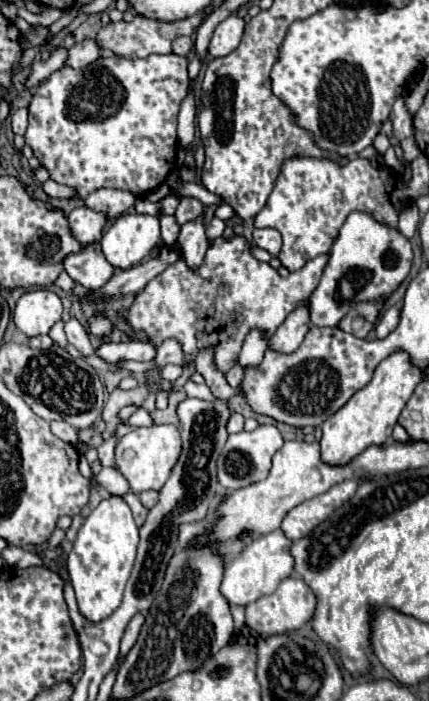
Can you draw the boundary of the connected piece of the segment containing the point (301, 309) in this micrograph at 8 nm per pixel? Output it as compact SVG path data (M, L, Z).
M303 301L289 313L285 323L273 333L269 347L281 353L293 353L301 345L305 333L309 331L309 325L311 325L309 303Z

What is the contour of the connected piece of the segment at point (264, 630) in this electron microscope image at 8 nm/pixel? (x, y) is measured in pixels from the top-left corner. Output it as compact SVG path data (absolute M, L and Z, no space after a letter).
M297 575L287 577L285 581L281 581L281 585L277 587L275 593L259 597L255 603L247 605L247 609L245 609L247 625L251 629L255 629L261 637L295 631L295 629L303 627L307 621L311 621L311 617L315 613L315 605L317 605L317 597L309 589L309 585L305 585L305 581L301 581L301 577L297 577Z

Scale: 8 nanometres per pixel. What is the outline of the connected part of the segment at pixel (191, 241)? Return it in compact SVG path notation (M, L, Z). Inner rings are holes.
M203 217L185 223L181 227L181 235L179 235L179 245L183 249L183 259L189 265L189 269L197 269L197 265L201 265L201 261L205 259L205 251L207 251L207 237L205 237L205 225L203 225Z

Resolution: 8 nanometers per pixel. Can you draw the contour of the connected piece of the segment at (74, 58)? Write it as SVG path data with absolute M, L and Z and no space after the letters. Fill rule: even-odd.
M93 39L75 43L69 51L67 51L67 59L65 59L65 67L73 67L73 69L85 69L89 63L93 63L97 59L99 47Z

